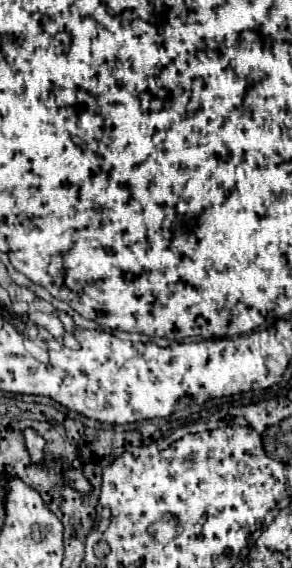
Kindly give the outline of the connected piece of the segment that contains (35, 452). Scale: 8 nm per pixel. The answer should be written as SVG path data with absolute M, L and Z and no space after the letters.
M31 428L25 430L23 434L25 434L25 444L27 444L27 448L29 448L31 460L33 460L33 462L39 462L39 460L43 458L43 452L41 452L41 450L43 450L43 444L45 444L43 438L41 438L35 430L31 430Z

